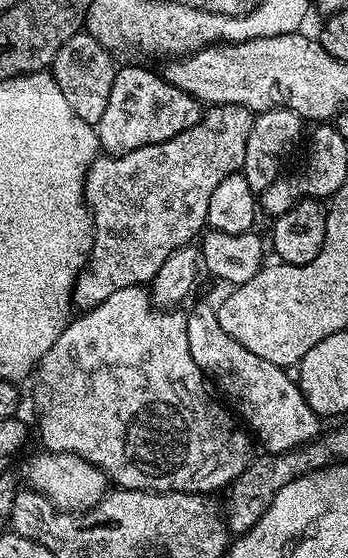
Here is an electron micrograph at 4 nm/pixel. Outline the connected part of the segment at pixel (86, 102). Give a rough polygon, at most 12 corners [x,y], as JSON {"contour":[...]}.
{"contour":[[86,33],[49,71],[81,121],[98,125],[117,63]]}

